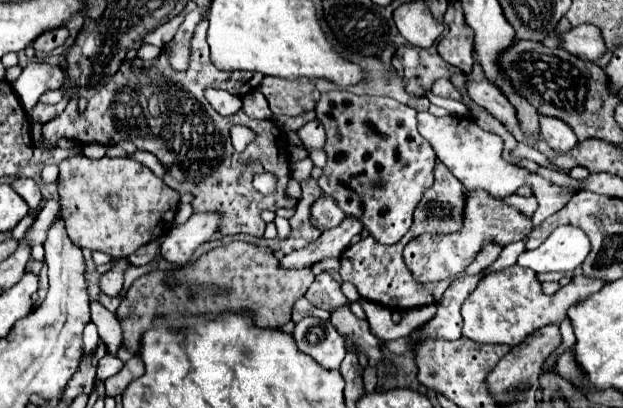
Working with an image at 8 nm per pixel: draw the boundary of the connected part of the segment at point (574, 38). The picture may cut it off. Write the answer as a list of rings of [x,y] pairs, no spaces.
[[[592,24],[574,26],[568,32],[562,32],[558,40],[560,40],[560,48],[564,48],[566,52],[582,60],[590,60],[590,62],[598,60],[606,52],[602,34]]]

